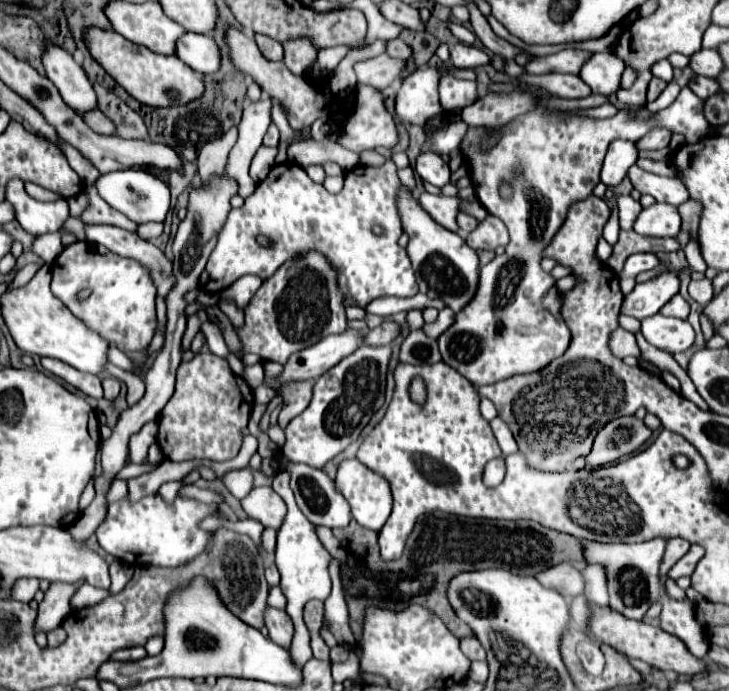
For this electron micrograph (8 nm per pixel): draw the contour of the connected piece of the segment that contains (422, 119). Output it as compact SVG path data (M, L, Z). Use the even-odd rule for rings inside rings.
M419 67L409 77L395 97L395 115L401 123L425 127L435 115L443 113L439 101L441 71L437 67Z

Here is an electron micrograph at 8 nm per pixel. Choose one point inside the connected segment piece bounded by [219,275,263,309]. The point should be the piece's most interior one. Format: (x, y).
(242, 289)

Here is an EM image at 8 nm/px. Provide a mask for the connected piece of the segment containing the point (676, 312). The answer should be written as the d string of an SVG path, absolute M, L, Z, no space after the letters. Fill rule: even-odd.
M675 295L665 305L665 309L661 309L661 315L665 315L665 317L677 317L677 319L687 319L687 315L689 315L689 303L681 295Z

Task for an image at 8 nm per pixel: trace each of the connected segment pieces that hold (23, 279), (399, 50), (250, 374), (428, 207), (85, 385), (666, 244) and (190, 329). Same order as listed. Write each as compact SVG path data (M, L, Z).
M36 263L27 264L17 273L15 279L9 285L8 290L25 286L40 269L40 267L41 266Z
M393 39L387 43L387 55L411 55L409 45L401 43L399 39Z
M258 362L251 367L245 367L245 381L255 389L255 387L259 387L261 385L261 381L263 381L263 364L262 362Z
M467 187L467 189L461 189L461 193L457 197L445 197L445 195L431 195L431 193L421 193L419 197L419 203L421 207L431 215L433 221L437 221L441 227L449 229L449 231L457 231L457 223L455 223L455 217L457 217L457 207L461 201L473 201L477 195L475 195L475 189L473 187Z
M41 359L41 365L49 373L61 377L69 385L73 385L75 389L83 391L85 395L95 397L95 399L103 399L103 387L101 387L101 379L99 377L89 375L89 373L81 373L81 371L73 369L71 365L65 365L63 361L57 361L57 359Z
M621 231L619 233L619 241L613 245L613 253L611 257L605 261L605 265L609 265L615 273L621 271L621 265L625 263L625 259L631 253L641 253L641 251L649 251L649 253L659 253L659 251L677 251L679 243L677 239L659 239L659 237L641 237L633 231Z
M198 311L187 319L187 326L182 338L182 349L187 351L190 349L191 342L196 333L200 331L201 325L209 320L205 311Z

